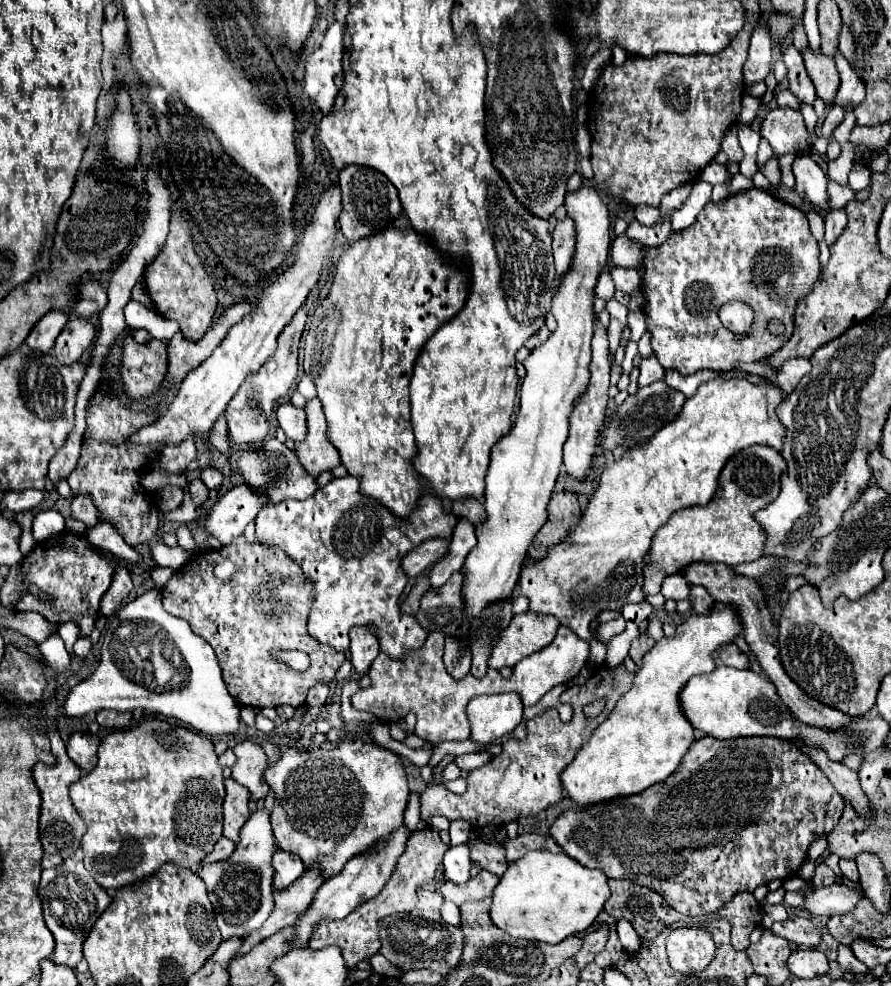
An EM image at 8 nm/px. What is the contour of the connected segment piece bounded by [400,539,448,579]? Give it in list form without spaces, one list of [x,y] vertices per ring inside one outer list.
[[[430,539],[424,541],[422,545],[414,547],[404,559],[402,559],[402,569],[406,573],[408,579],[418,577],[424,569],[428,569],[430,565],[434,565],[438,559],[442,559],[448,551],[448,541],[442,539]]]

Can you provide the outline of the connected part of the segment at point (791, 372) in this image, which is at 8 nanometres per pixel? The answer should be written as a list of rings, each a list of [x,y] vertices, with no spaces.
[[[788,359],[784,363],[784,367],[780,369],[776,381],[778,381],[778,387],[784,389],[786,395],[790,395],[796,385],[800,383],[800,379],[810,371],[810,361],[808,359]]]

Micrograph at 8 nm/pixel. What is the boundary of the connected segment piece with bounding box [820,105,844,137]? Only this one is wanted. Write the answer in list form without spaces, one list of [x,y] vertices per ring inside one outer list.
[[[832,105],[824,123],[822,123],[822,129],[820,129],[822,137],[830,137],[834,133],[834,129],[842,123],[842,119],[844,119],[844,109],[838,107],[838,105]]]

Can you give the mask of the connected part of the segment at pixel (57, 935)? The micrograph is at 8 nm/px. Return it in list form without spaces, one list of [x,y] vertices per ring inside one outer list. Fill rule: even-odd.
[[[76,849],[72,857],[64,859],[62,865],[54,869],[44,869],[42,879],[38,885],[38,897],[42,901],[44,909],[44,921],[50,933],[56,939],[56,949],[52,953],[52,961],[58,965],[66,965],[70,969],[76,969],[78,961],[82,959],[82,943],[88,937],[92,925],[104,913],[104,909],[110,905],[112,897],[106,889],[102,889],[90,873],[82,865],[82,849]]]

